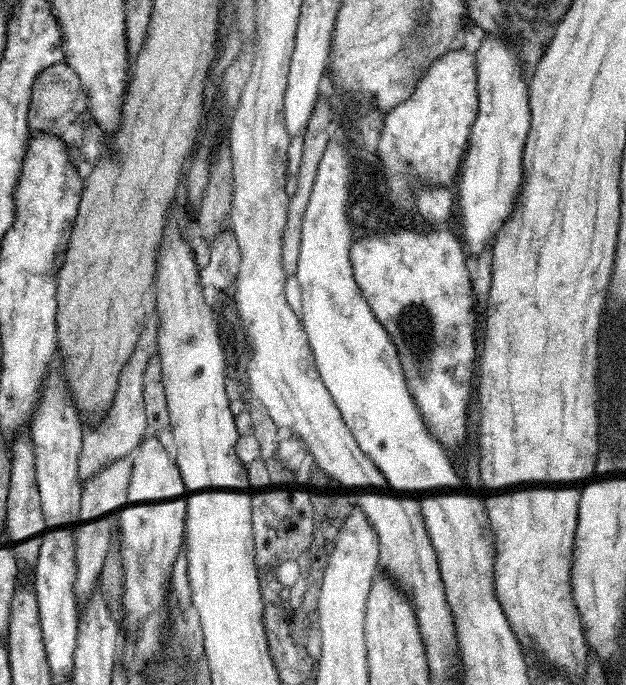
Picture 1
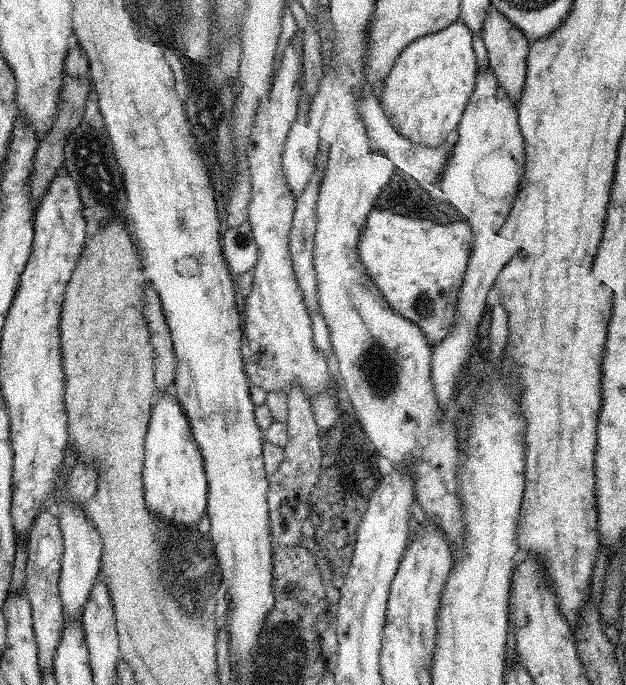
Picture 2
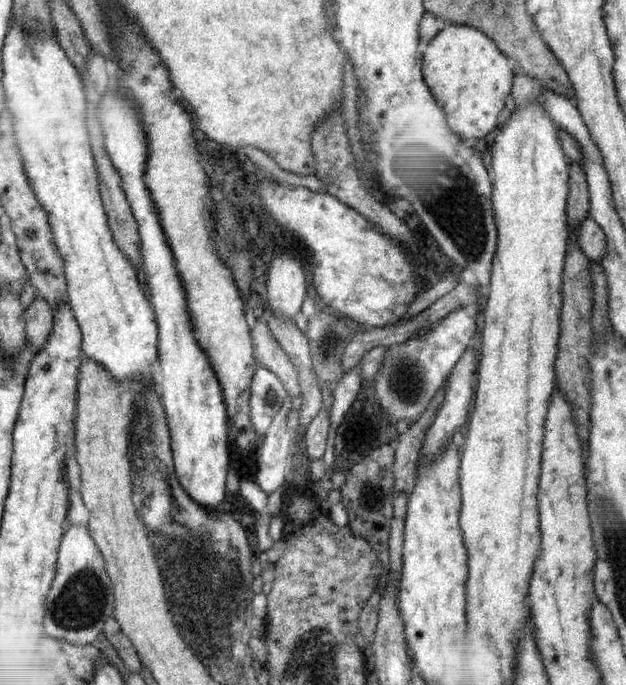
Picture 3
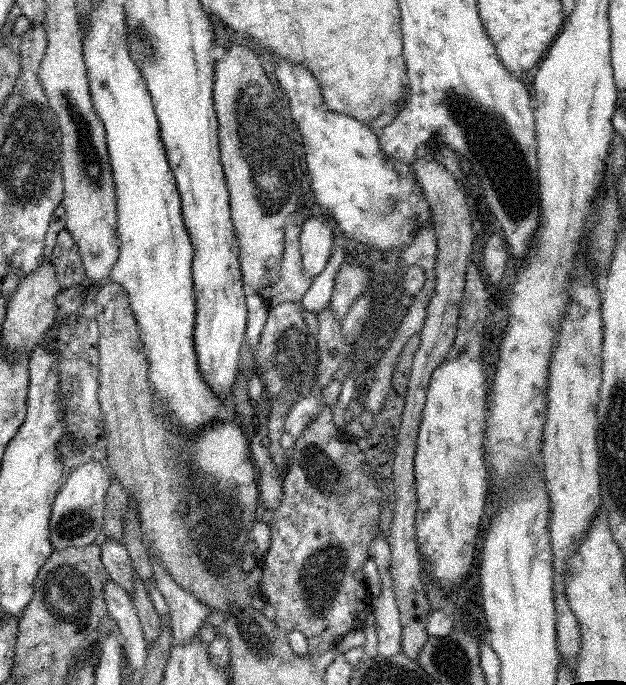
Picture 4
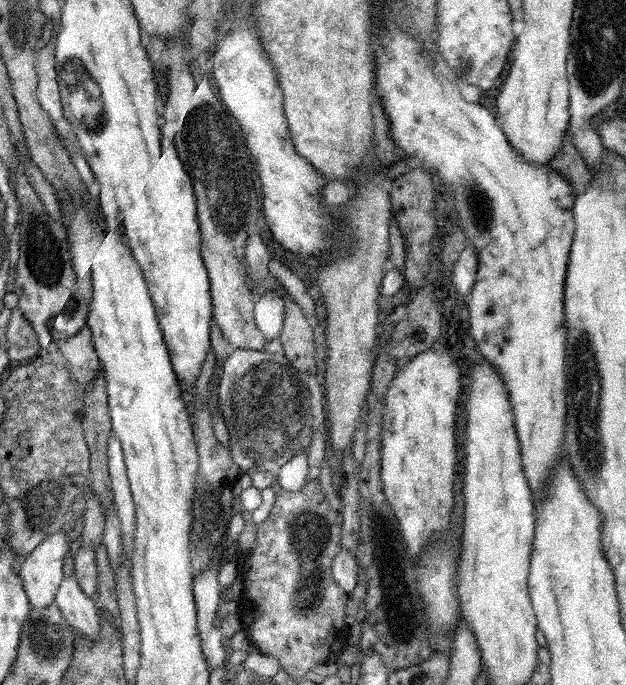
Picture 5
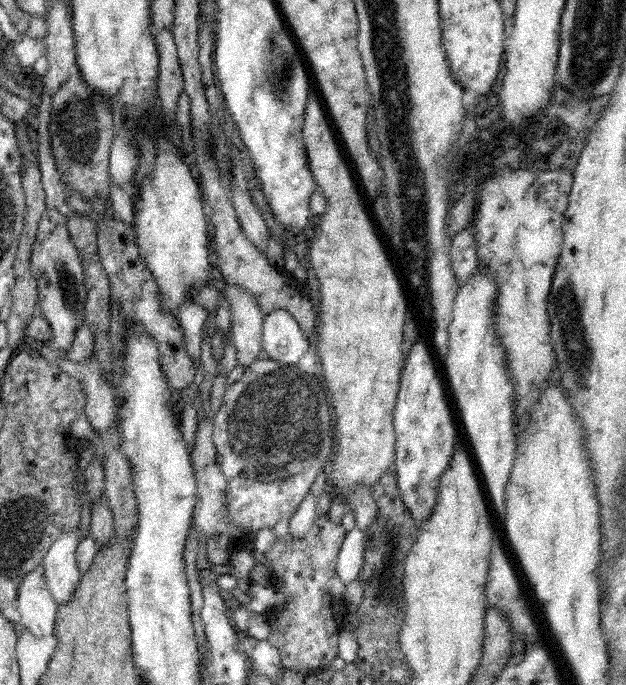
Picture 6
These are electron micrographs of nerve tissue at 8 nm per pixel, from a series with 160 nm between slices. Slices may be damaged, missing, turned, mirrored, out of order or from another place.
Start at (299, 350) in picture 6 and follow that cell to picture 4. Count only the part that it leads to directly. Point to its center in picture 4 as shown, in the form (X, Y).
(316, 245)

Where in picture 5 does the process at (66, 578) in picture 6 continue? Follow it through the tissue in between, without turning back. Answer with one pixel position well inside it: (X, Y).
(79, 609)

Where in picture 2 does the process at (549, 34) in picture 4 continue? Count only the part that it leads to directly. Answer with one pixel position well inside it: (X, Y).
(424, 98)

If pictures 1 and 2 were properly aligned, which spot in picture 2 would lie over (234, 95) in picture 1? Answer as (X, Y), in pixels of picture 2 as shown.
(246, 97)

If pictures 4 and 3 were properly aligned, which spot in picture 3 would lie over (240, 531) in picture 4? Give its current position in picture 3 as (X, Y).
(237, 609)

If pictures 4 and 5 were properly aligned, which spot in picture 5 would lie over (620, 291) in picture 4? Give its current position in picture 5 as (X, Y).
(582, 312)

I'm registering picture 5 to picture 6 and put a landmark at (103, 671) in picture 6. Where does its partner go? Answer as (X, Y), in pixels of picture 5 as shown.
(106, 662)

